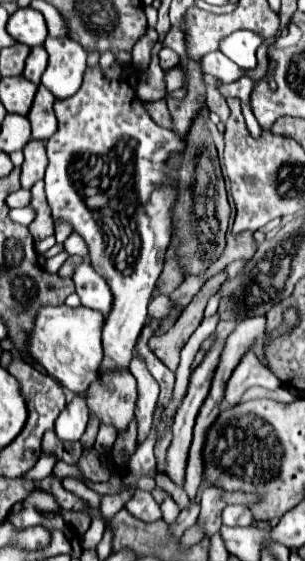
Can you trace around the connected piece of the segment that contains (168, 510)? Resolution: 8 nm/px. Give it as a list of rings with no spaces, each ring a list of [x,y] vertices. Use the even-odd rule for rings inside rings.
[[[171,496],[165,498],[165,502],[161,504],[161,510],[163,510],[163,520],[165,520],[167,524],[173,524],[175,518],[179,516],[179,506],[173,502]]]

